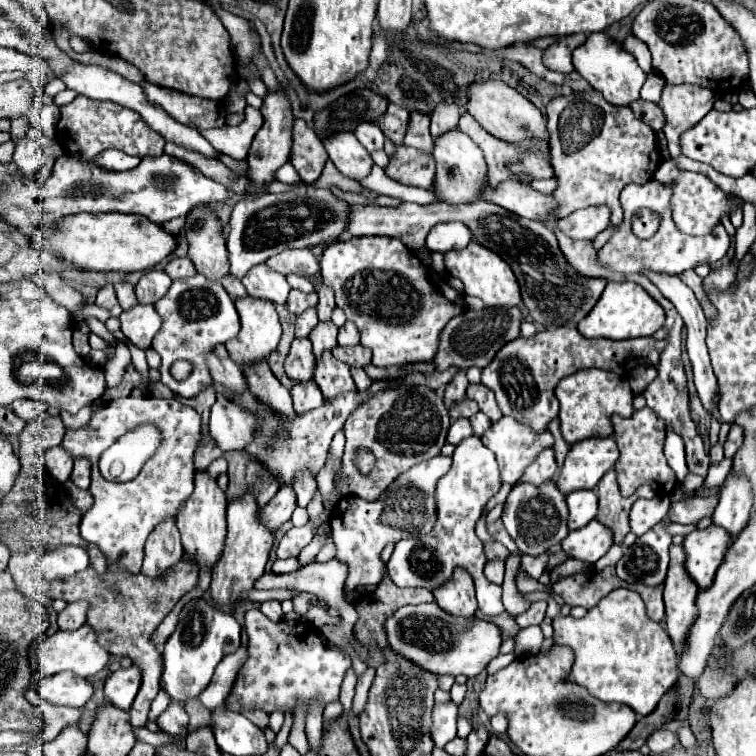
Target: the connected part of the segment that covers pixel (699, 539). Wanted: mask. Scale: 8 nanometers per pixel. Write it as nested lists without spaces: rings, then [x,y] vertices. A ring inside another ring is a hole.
[[[709,525],[707,529],[697,529],[689,533],[683,541],[685,549],[685,571],[697,583],[699,591],[713,583],[713,575],[721,565],[727,545],[731,543],[727,531],[717,525]]]

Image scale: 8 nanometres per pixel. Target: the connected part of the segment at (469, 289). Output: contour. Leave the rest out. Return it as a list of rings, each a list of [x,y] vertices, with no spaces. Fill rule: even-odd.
[[[471,241],[465,249],[445,253],[445,269],[449,275],[457,277],[465,285],[465,295],[479,297],[485,307],[519,307],[521,305],[521,289],[511,271],[511,267],[493,251],[483,245]]]

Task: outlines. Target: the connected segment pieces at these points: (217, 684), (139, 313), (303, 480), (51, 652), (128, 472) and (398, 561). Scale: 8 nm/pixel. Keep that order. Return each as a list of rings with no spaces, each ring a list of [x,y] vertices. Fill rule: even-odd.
[[[239,647],[239,651],[227,655],[215,669],[211,683],[207,685],[207,689],[197,697],[201,705],[205,705],[205,709],[215,711],[215,707],[223,707],[229,691],[233,689],[237,671],[241,669],[241,665],[247,659],[247,649]]]
[[[135,305],[129,311],[121,313],[121,331],[131,345],[139,349],[149,349],[155,333],[161,327],[161,319],[155,313],[153,305]]]
[[[299,473],[293,489],[295,489],[295,495],[297,495],[297,505],[307,509],[307,505],[313,501],[313,497],[317,493],[317,483],[309,473]]]
[[[83,623],[79,629],[73,629],[73,631],[61,631],[61,629],[55,631],[39,645],[39,649],[35,650],[35,659],[41,677],[55,675],[61,671],[71,671],[79,677],[91,677],[109,663],[109,651],[101,647],[97,639],[97,631],[93,631],[93,627]]]
[[[141,423],[133,431],[121,435],[99,459],[101,475],[109,481],[131,481],[145,461],[149,461],[161,445],[161,433],[153,423]]]
[[[467,437],[463,439],[453,453],[451,469],[437,481],[435,489],[435,509],[437,523],[429,535],[419,535],[417,539],[405,539],[395,545],[395,551],[387,563],[389,577],[397,587],[425,587],[435,591],[435,587],[445,585],[455,569],[465,569],[475,583],[479,613],[483,617],[495,617],[505,611],[501,601],[501,587],[491,583],[483,569],[487,563],[487,555],[483,551],[483,543],[475,535],[475,525],[481,517],[481,511],[497,491],[499,491],[499,469],[495,455],[481,443],[481,439]]]

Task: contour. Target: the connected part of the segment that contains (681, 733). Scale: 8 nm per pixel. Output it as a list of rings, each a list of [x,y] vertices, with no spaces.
[[[685,719],[685,725],[677,731],[677,737],[679,737],[679,743],[681,743],[683,747],[693,747],[693,745],[695,745],[695,735],[693,735],[687,719]]]

